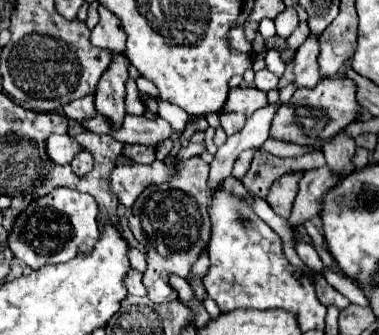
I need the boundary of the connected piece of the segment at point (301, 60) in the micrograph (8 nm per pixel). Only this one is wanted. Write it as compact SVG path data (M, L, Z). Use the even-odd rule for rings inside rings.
M310 34L304 44L296 52L296 66L294 66L294 82L298 88L312 88L320 80L320 36Z

